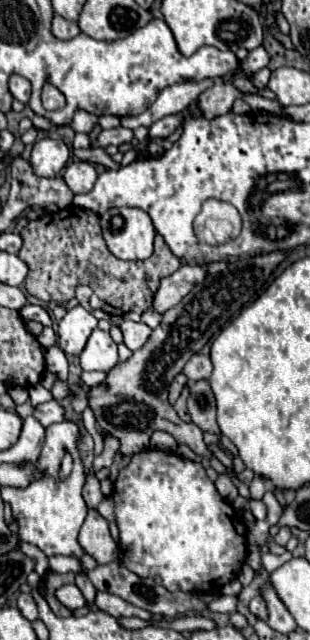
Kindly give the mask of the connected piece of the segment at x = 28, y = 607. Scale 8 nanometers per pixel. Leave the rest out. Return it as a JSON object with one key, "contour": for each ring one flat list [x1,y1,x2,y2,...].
{"contour":[[20,594,20,596,18,596,18,610,20,610,30,622,34,622,34,620,38,618,38,606,36,606,32,594]]}

